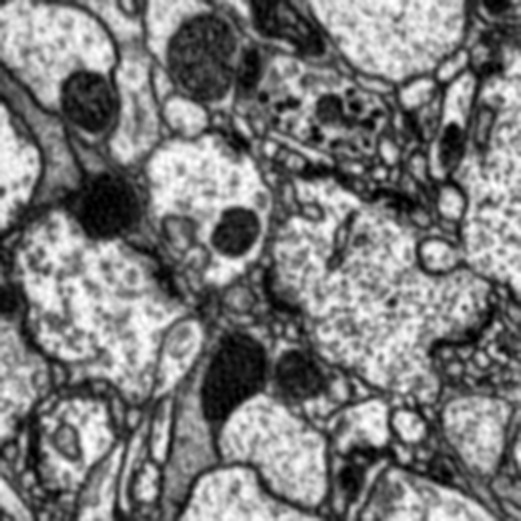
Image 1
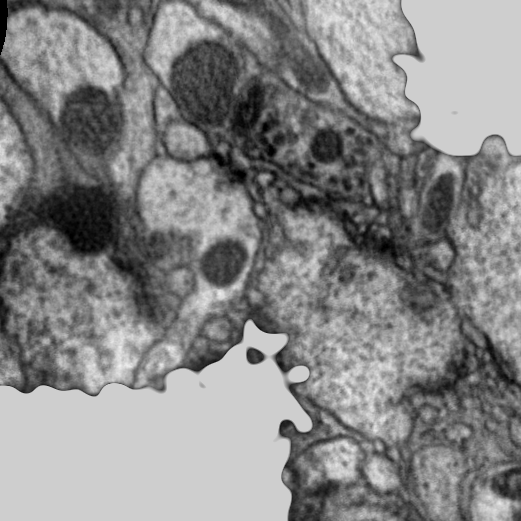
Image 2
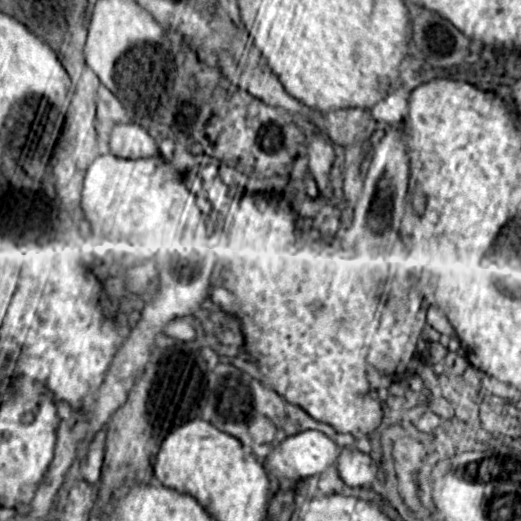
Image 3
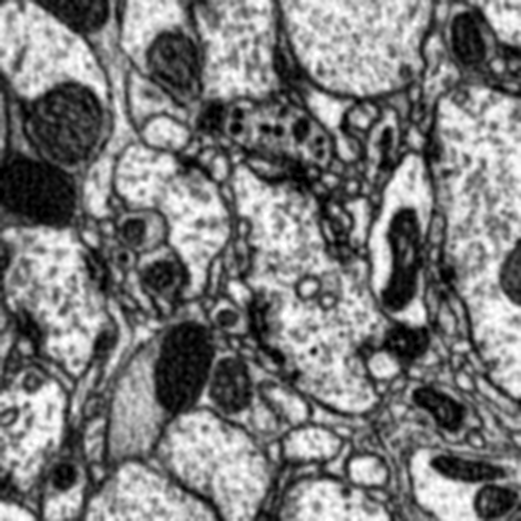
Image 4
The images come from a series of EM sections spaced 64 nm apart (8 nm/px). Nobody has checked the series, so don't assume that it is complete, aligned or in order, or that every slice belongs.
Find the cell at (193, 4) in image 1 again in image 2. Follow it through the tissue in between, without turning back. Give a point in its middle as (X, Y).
(200, 63)

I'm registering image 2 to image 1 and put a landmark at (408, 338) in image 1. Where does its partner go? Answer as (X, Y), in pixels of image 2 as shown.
(384, 382)

